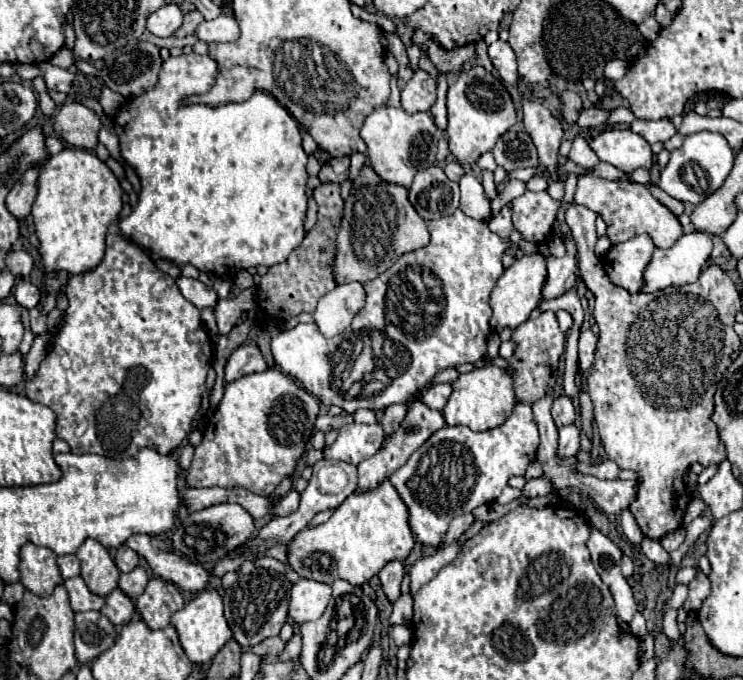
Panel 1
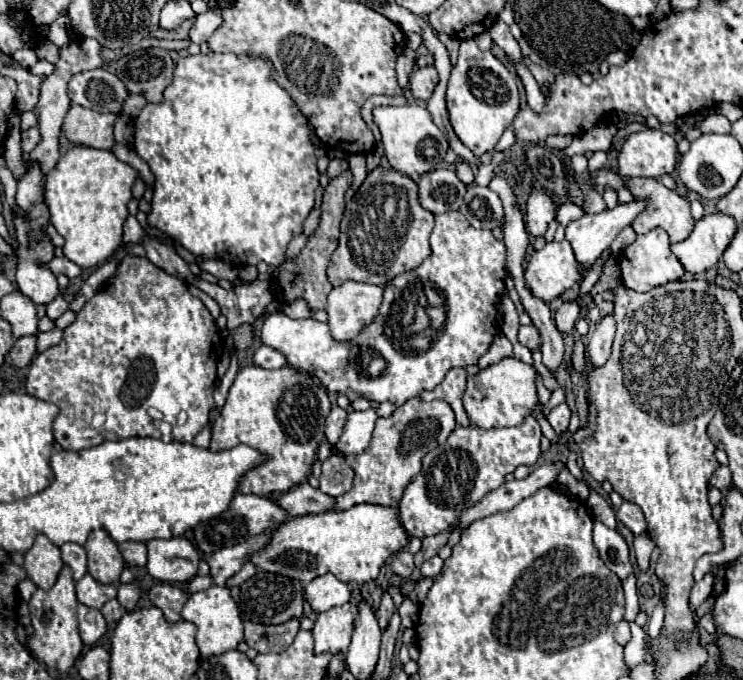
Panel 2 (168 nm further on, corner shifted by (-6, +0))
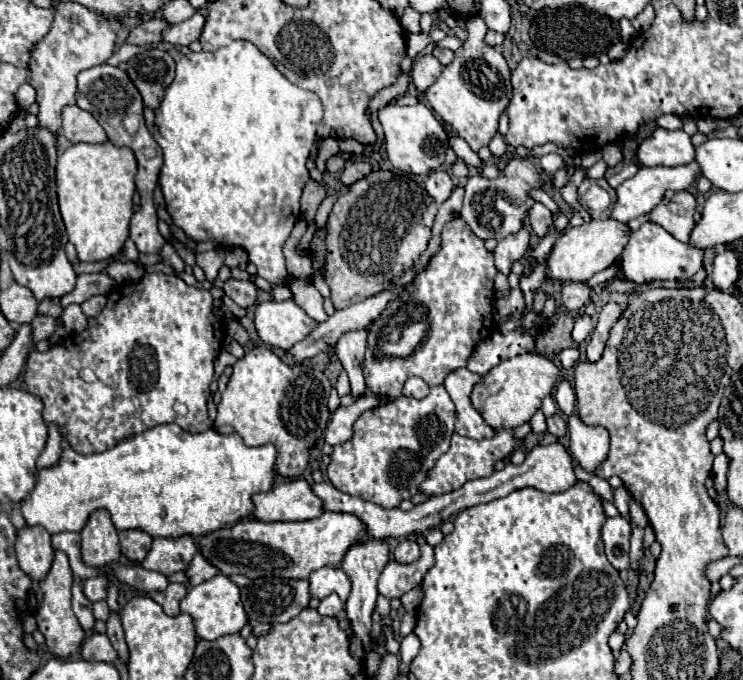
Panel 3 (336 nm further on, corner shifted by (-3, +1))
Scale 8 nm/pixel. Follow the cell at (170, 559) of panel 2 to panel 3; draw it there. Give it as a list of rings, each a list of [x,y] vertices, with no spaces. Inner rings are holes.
[[[180,536],[180,538],[154,538],[152,548],[148,556],[144,558],[142,566],[146,570],[156,570],[164,576],[170,576],[174,572],[182,572],[192,556],[198,552],[192,536]]]

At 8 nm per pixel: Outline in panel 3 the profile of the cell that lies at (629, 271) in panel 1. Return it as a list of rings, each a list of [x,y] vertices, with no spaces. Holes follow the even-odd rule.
[[[646,222],[640,226],[640,230],[632,232],[630,242],[620,258],[620,266],[630,282],[644,284],[650,280],[690,280],[702,268],[702,260],[704,260],[702,248],[694,248],[688,242],[680,242],[662,226]]]

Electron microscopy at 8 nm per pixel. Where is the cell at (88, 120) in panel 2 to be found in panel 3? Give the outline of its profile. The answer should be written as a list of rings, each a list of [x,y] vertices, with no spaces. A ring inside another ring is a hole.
[[[66,106],[62,110],[62,134],[74,144],[76,142],[100,144],[108,140],[104,128],[94,120],[94,116],[90,116],[90,112],[78,106]]]

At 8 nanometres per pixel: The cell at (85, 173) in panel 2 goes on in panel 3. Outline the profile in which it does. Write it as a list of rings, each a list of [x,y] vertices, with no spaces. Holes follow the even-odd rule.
[[[72,144],[58,156],[56,184],[58,204],[68,230],[68,238],[74,244],[82,262],[96,262],[116,256],[126,238],[128,224],[134,214],[132,196],[136,176],[136,158],[130,148],[102,144]]]

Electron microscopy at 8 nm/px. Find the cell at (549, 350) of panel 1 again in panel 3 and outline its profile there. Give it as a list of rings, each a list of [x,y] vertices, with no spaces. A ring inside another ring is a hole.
[[[564,282],[562,284],[562,306],[570,312],[576,312],[584,308],[584,304],[590,300],[590,286],[586,282]]]

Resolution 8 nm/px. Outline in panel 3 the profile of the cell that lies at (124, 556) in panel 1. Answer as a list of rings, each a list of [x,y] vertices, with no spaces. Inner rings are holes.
[[[122,530],[118,534],[120,534],[122,554],[132,562],[142,562],[146,558],[154,538],[142,530]]]

